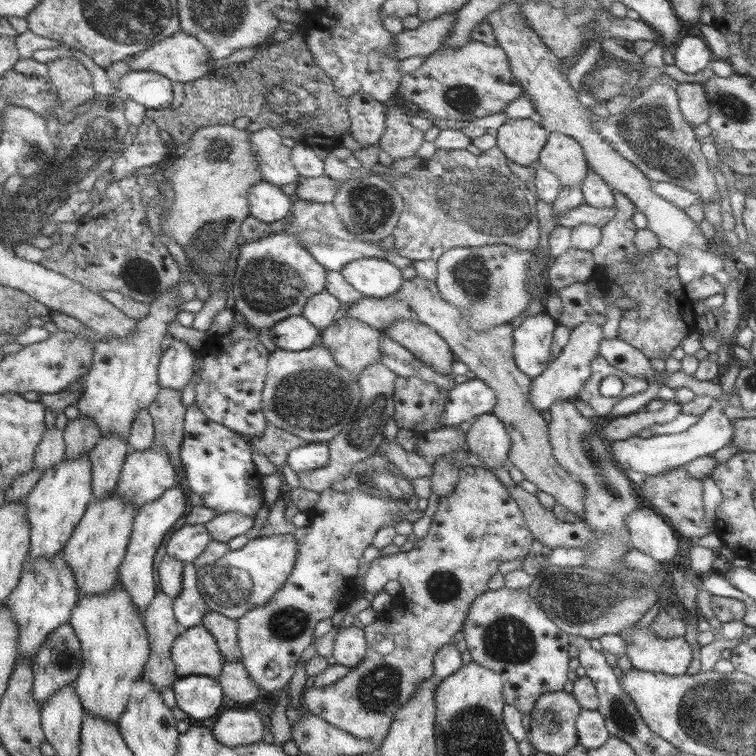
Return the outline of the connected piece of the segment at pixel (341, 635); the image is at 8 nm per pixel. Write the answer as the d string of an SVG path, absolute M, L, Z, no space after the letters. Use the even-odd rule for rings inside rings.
M343 628L334 638L333 656L336 664L354 668L367 656L366 632L360 628Z

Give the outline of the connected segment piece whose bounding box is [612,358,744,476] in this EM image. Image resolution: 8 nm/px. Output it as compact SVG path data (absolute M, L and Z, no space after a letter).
M737 358L726 366L723 374L718 376L716 382L722 386L724 396L720 400L710 403L709 409L699 417L698 422L685 432L672 435L653 435L651 438L631 437L627 440L612 442L613 461L619 462L625 469L647 474L659 475L677 466L686 466L695 458L714 454L716 450L732 443L734 437L733 421L726 417L723 408L729 405L732 388L735 385L740 369L744 366Z

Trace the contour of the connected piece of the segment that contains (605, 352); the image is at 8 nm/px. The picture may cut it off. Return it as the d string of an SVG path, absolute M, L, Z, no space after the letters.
M603 339L600 346L600 356L607 359L609 363L615 367L619 367L626 374L635 376L636 378L645 379L648 382L659 382L661 385L662 380L657 377L657 371L652 367L650 359L646 358L639 350L636 350L631 344L624 342L622 339Z

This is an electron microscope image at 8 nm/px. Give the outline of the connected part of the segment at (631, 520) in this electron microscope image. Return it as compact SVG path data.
M641 506L640 510L631 512L627 517L629 531L631 532L631 546L640 550L654 560L669 566L678 556L680 542L674 530L658 516L652 509Z

